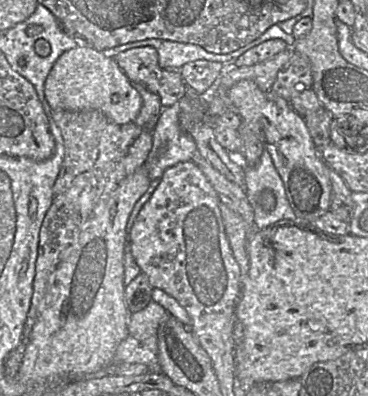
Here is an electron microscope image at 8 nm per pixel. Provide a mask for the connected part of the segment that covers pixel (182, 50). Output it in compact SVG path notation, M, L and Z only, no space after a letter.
M156 38L121 44L104 52L113 57L133 47L144 46L157 50L158 65L165 70L179 70L186 63L200 59L217 62L216 56L222 55L208 52L199 45Z

